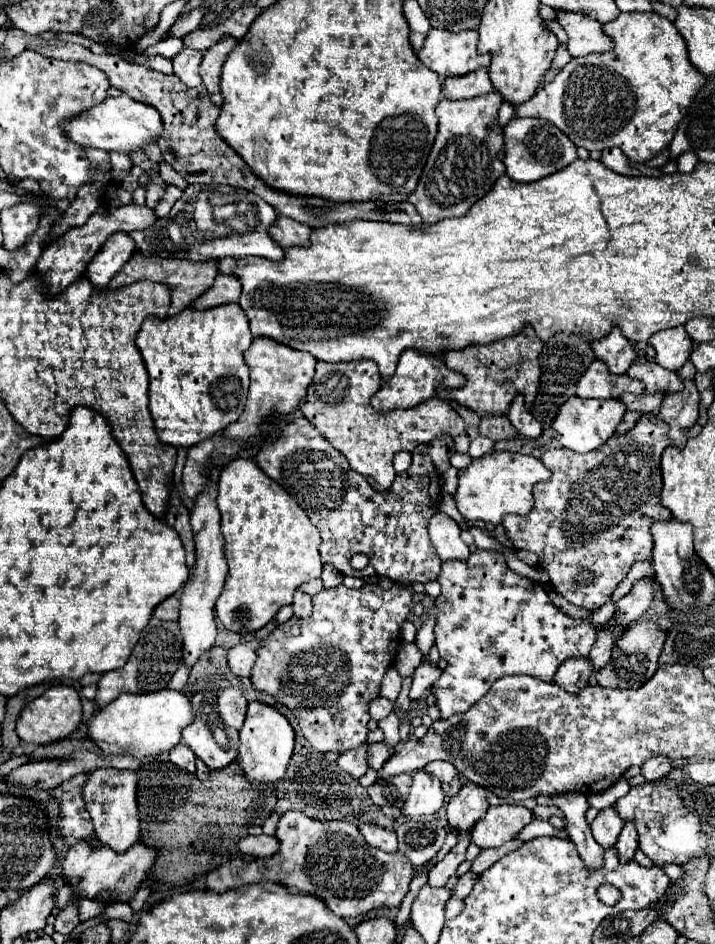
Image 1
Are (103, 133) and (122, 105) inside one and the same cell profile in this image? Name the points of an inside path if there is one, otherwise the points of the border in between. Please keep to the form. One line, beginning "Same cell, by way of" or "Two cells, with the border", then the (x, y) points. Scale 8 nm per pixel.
Same cell, by way of (113, 116)

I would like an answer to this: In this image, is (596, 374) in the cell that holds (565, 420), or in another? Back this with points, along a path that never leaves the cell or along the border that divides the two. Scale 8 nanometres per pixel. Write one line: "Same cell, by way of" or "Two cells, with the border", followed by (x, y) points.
Two cells, with the border (576, 395), (579, 395), (581, 398), (596, 398), (603, 400), (609, 398), (620, 398)

